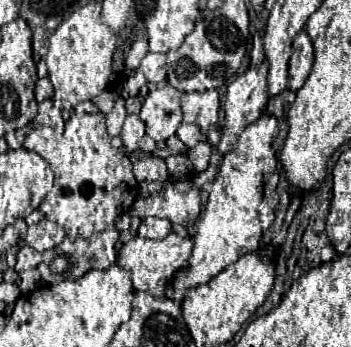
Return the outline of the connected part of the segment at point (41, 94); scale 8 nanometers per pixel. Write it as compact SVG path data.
M41 78L41 80L37 82L35 96L37 96L37 102L39 102L39 104L41 104L43 100L47 100L47 98L53 98L53 84L49 82L49 78Z

